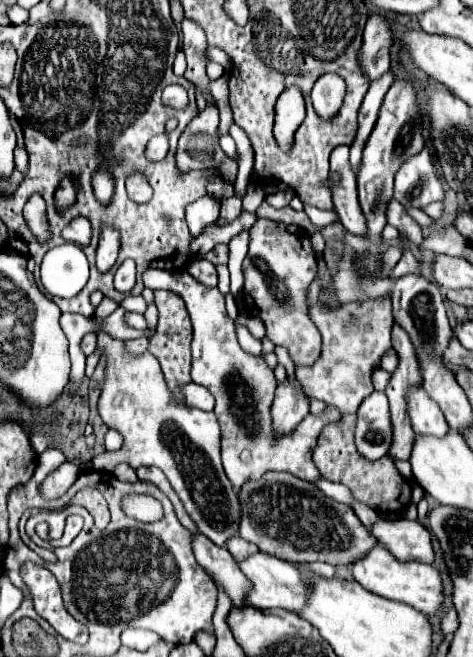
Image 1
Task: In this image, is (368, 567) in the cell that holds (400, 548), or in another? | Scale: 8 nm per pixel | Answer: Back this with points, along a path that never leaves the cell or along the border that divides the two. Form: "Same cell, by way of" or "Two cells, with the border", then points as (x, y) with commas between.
Two cells, with the border (380, 545), (387, 548), (397, 560), (403, 562), (417, 561), (433, 565)

